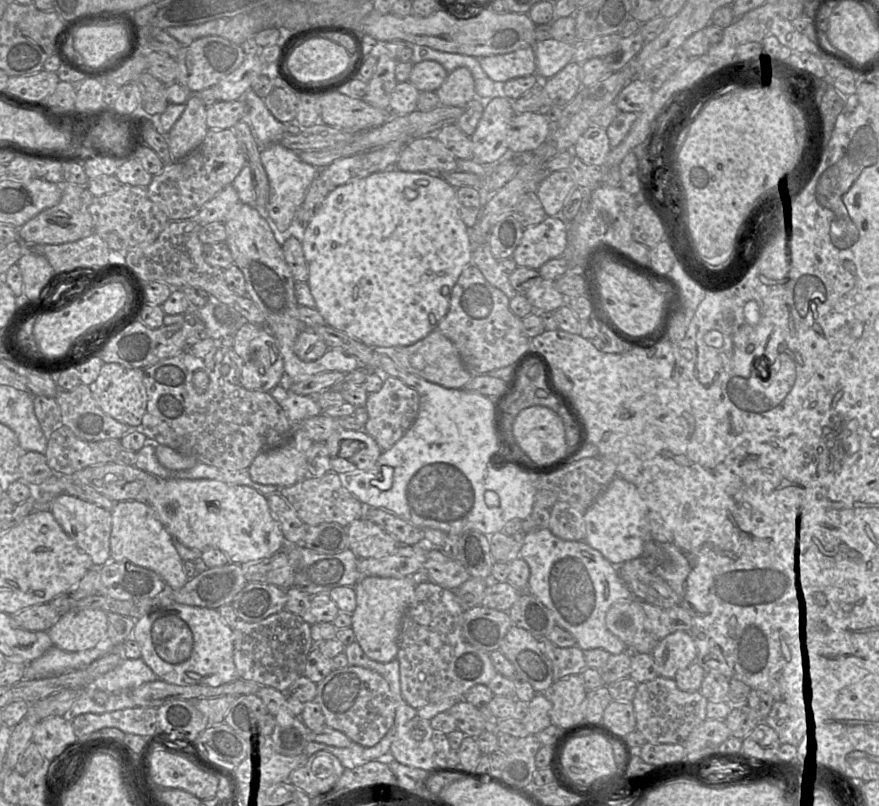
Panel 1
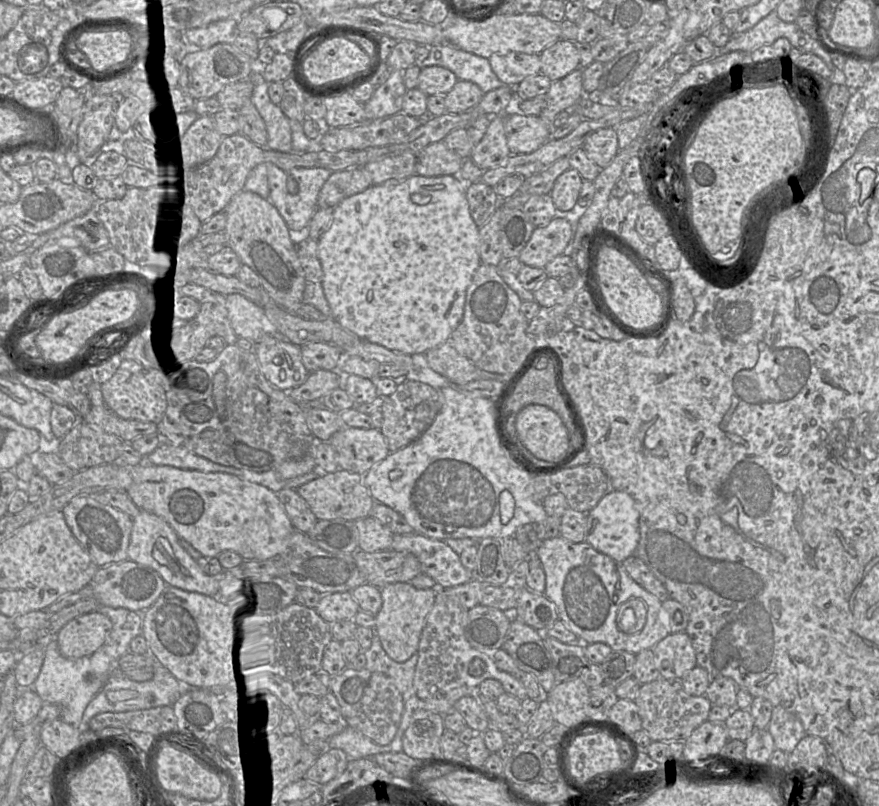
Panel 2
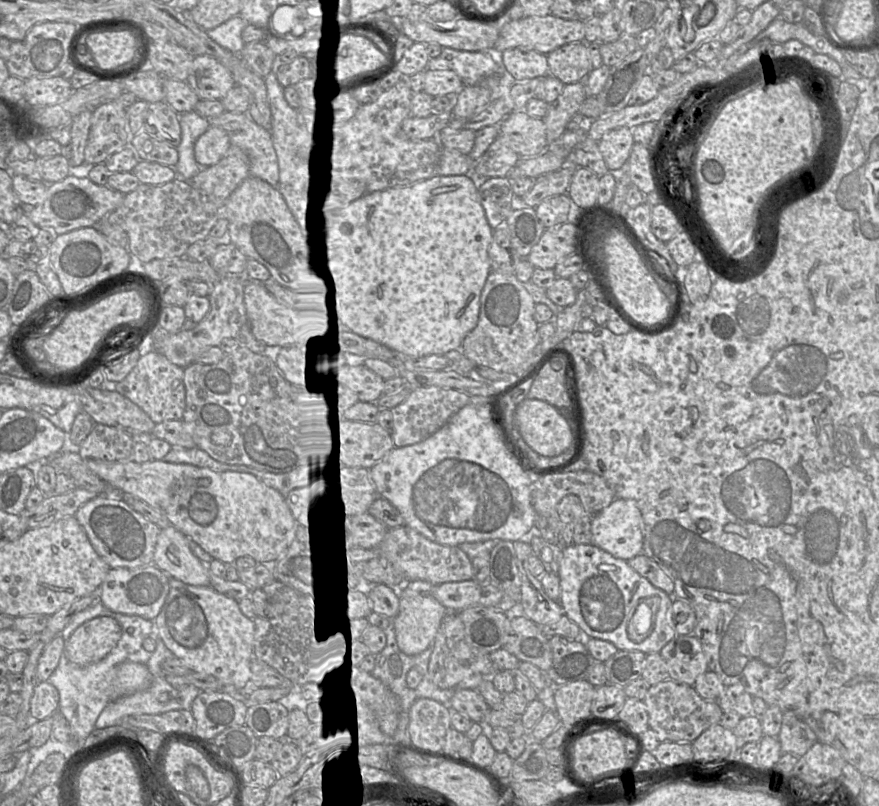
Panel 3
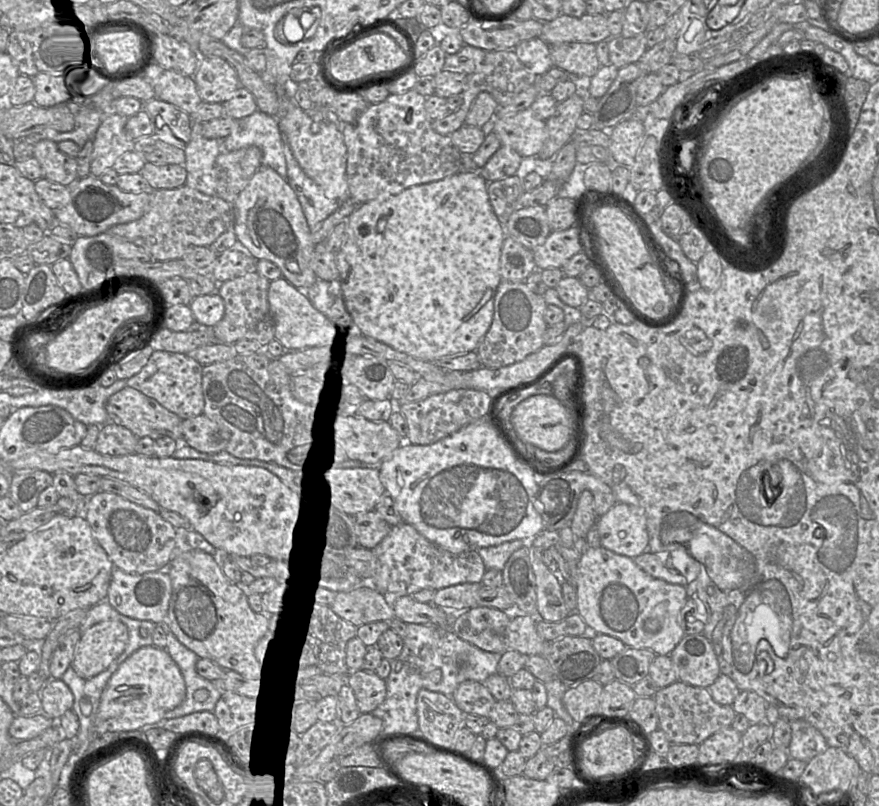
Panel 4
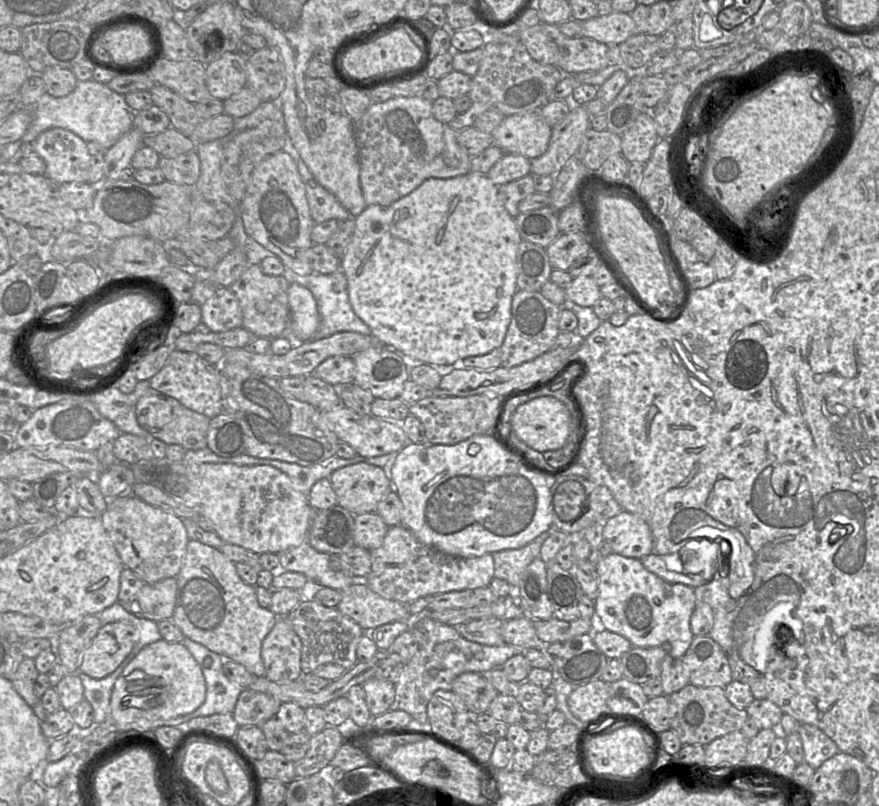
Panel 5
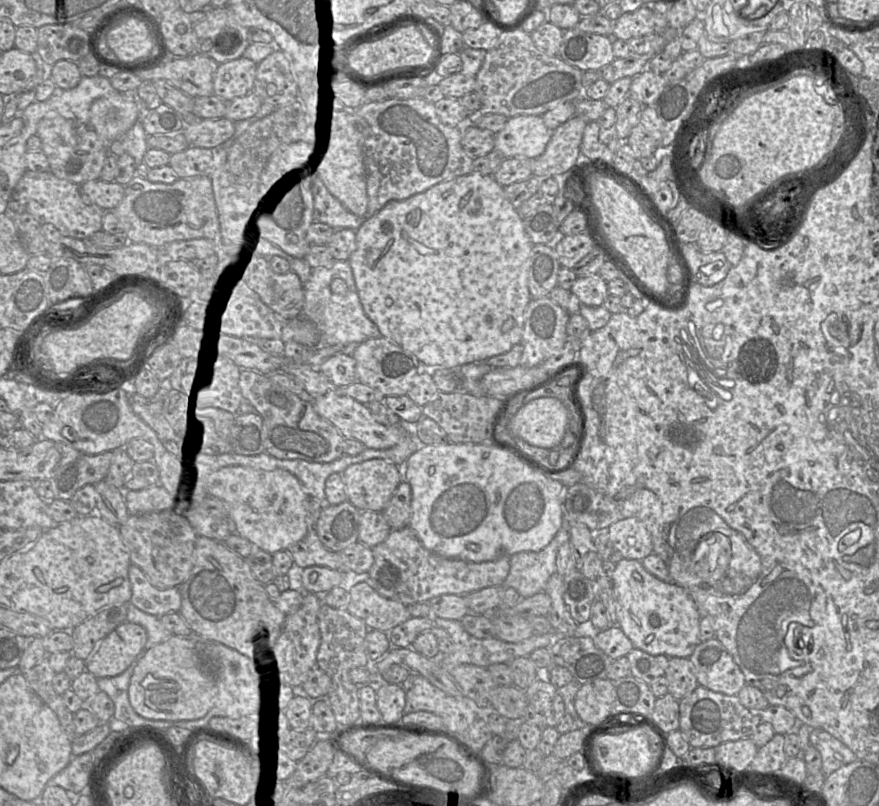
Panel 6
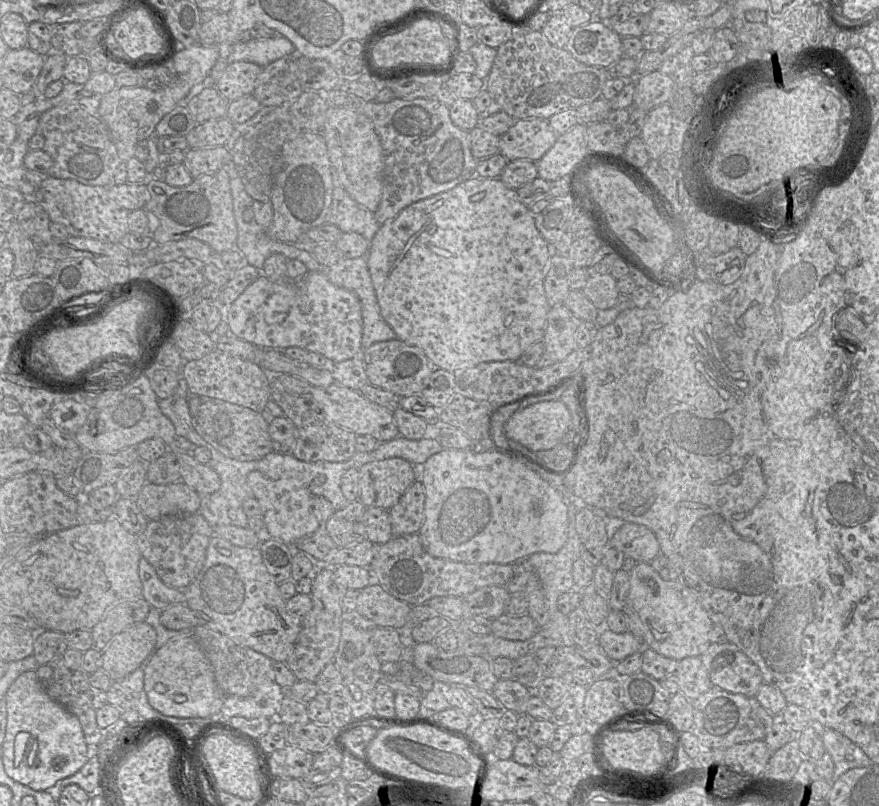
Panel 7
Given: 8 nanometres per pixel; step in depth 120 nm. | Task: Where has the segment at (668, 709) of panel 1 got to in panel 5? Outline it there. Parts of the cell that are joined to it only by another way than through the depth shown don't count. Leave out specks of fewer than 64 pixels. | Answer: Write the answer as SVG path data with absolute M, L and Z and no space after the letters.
M688 684L681 690L668 696L671 729L681 739L683 745L707 745L715 739L742 728L748 714L745 709L733 706L719 687L697 687Z

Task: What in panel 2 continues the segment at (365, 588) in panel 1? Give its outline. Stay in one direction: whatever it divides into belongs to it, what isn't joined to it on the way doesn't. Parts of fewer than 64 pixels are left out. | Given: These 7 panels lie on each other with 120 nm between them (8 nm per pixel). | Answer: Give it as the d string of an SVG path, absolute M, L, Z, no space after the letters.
M398 582L382 587L381 596L382 607L375 615L375 634L393 661L406 662L418 651L427 617L435 602L436 589L418 589L410 582Z

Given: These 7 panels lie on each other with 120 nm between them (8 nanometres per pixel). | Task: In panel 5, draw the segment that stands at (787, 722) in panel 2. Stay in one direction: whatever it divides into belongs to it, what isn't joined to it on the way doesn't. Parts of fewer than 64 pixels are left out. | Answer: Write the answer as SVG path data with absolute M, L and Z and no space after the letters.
M799 723L796 732L802 742L805 763L815 770L840 752L835 742L816 726Z

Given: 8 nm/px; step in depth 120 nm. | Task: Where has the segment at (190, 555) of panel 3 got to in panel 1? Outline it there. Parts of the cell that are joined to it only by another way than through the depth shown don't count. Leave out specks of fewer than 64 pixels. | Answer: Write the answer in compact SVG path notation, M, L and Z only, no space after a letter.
M136 500L116 502L110 510L112 530L110 536L111 561L129 562L156 572L172 589L180 589L189 579L184 570L184 560L178 554L174 539L158 520L146 502Z

